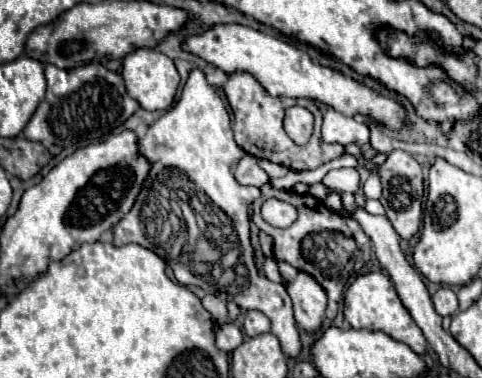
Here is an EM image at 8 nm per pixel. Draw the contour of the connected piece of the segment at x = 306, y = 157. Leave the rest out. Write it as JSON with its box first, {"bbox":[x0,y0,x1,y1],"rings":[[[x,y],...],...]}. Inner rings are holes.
{"bbox":[223,72,343,170],"rings":[[[249,72],[229,74],[227,82],[223,84],[223,90],[225,90],[229,106],[233,110],[233,116],[235,116],[235,122],[233,122],[235,140],[247,154],[283,164],[291,170],[313,170],[313,168],[319,168],[321,164],[325,164],[333,158],[339,158],[343,154],[341,144],[327,144],[321,140],[321,116],[323,114],[315,102],[311,102],[307,98],[283,98],[283,96],[275,98]],[[295,104],[307,108],[315,116],[315,132],[313,132],[313,138],[309,140],[309,144],[305,144],[305,146],[297,146],[283,130],[285,110]]]}

